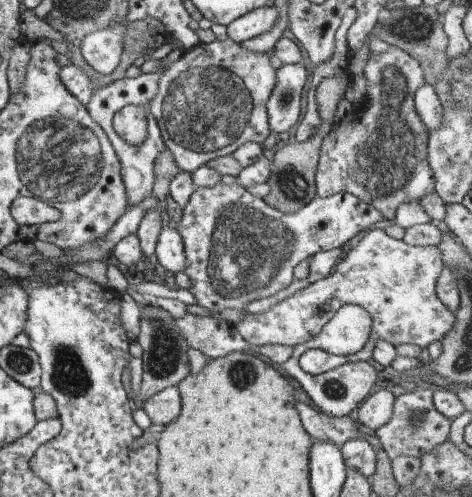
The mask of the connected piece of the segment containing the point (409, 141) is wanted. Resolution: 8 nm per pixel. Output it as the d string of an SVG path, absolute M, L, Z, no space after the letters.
M390 46L389 50L381 55L374 55L367 52L365 66L360 72L366 81L366 96L364 100L360 101L361 104L358 107L353 108L353 115L346 123L334 128L334 130L322 139L321 147L319 148L317 171L315 172L315 191L317 192L317 196L322 198L331 197L336 193L340 193L342 196L345 196L345 193L352 193L352 196L356 196L358 200L364 201L364 204L369 204L372 205L372 208L377 208L383 214L384 219L393 219L395 210L399 204L408 201L421 201L427 194L435 192L435 178L427 155L427 142L429 141L430 130L421 121L414 104L415 92L419 86L426 84L425 74L421 68L421 64L416 59L413 59L412 56L405 53L402 49L394 46Z

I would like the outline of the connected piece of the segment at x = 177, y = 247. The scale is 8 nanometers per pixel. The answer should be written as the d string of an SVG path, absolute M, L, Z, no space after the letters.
M166 218L160 231L155 253L160 264L175 275L178 272L185 272L187 258L185 255L182 237L176 230L176 226Z

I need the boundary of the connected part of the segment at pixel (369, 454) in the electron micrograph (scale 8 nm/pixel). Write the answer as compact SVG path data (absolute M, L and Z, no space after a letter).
M364 436L347 440L339 449L347 468L360 472L370 480L375 473L377 452Z

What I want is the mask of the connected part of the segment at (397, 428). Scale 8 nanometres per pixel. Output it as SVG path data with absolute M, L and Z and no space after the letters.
M416 388L414 392L403 392L395 398L392 418L374 433L391 461L402 455L421 460L425 454L448 440L450 429L451 420L435 407L433 391Z

